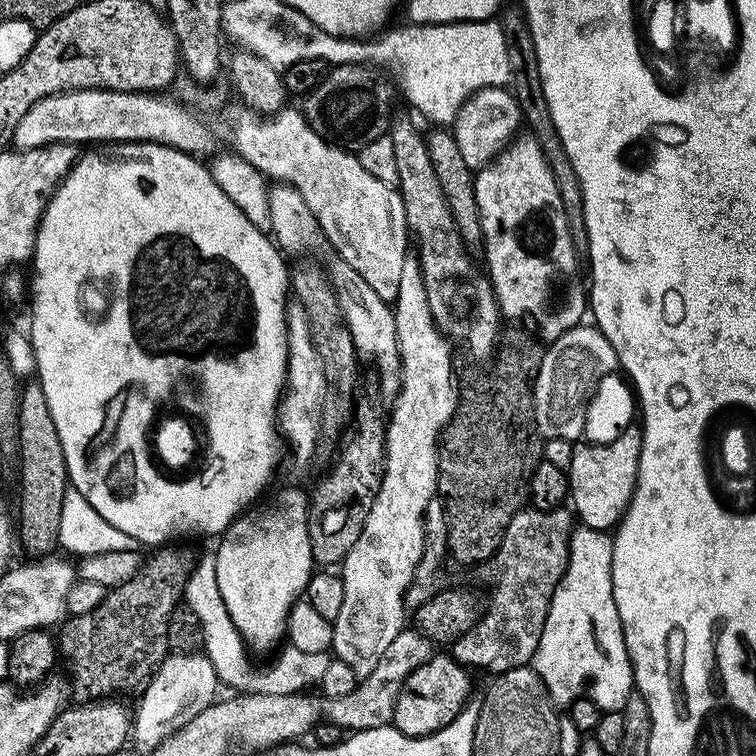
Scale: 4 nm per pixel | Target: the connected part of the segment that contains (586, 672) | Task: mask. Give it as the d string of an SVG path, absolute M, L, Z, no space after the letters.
M583 526L573 527L568 538L568 565L552 594L542 638L538 638L538 650L530 665L546 686L553 705L567 706L585 696L596 703L601 713L619 712L634 691L632 663L612 589L612 541L613 537L608 532Z

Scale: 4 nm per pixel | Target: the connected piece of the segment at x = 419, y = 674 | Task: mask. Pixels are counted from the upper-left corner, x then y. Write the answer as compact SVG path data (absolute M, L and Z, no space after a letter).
M433 654L406 678L394 706L392 724L396 732L407 736L428 736L445 728L469 703L472 680L469 669L450 654Z

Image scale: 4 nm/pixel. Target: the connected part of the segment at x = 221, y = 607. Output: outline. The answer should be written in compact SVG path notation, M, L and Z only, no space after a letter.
M209 552L201 559L189 573L183 599L185 605L194 610L200 622L202 650L210 658L214 666L217 679L234 689L237 693L260 695L292 695L301 693L319 685L322 674L326 674L326 667L331 657L325 652L307 653L297 647L286 644L281 647L282 652L269 667L254 666L248 660L248 647L244 643L239 630L230 618L226 604L222 600L221 588L217 582L217 558L215 553Z

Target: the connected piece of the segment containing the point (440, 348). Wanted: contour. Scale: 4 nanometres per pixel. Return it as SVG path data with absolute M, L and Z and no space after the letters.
M415 255L406 256L402 262L402 282L398 282L394 313L400 356L400 389L393 399L394 408L390 410L385 427L382 484L375 495L370 514L363 523L358 541L354 542L353 549L340 566L344 597L332 626L333 655L350 666L359 679L364 679L374 670L394 638L405 629L407 611L404 595L416 576L417 564L424 549L423 515L429 502L437 495L439 437L445 425L456 415L460 397L459 390L454 386L453 349L430 314L430 302L420 273L420 262Z

